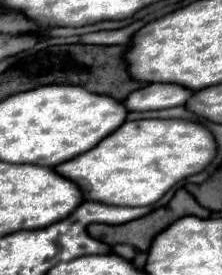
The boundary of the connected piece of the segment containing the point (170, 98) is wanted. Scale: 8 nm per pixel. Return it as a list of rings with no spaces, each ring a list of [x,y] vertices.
[[[148,84],[144,88],[134,90],[126,100],[126,110],[146,112],[146,110],[162,110],[172,106],[184,106],[192,96],[192,90],[186,90],[176,84]]]

